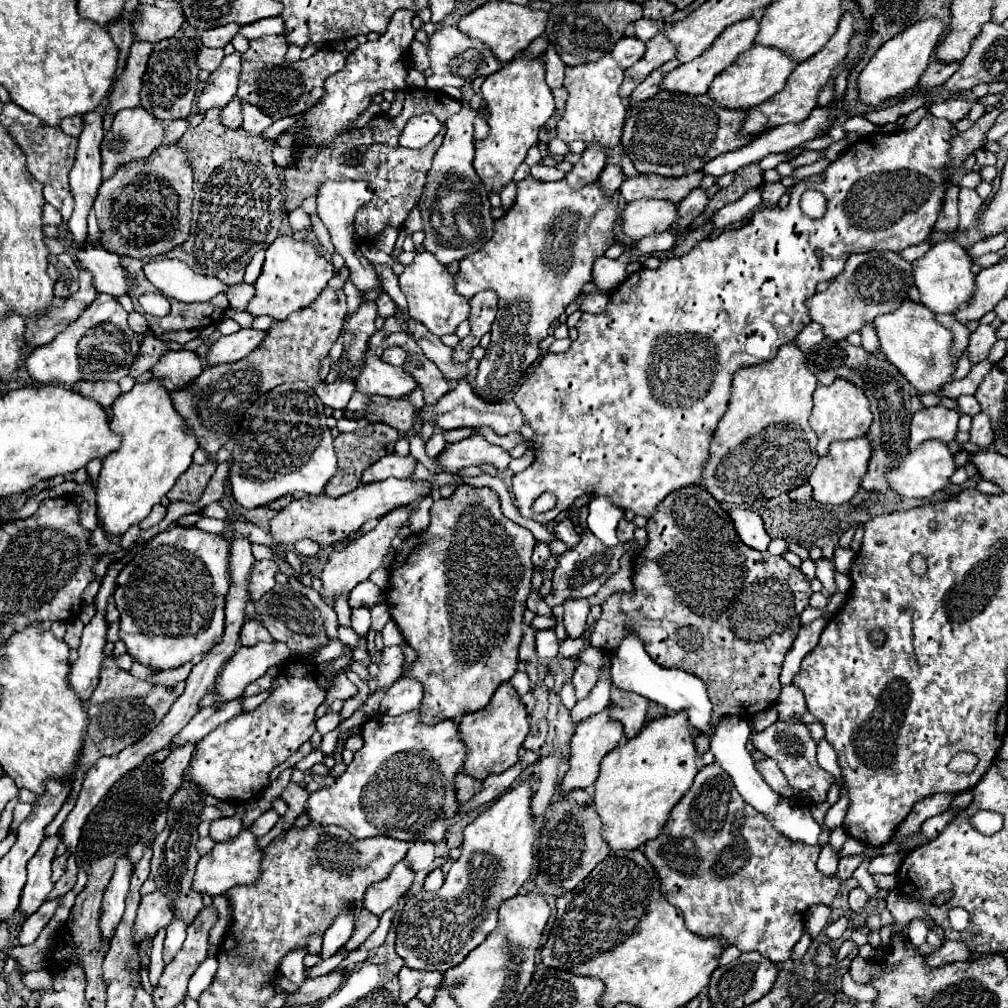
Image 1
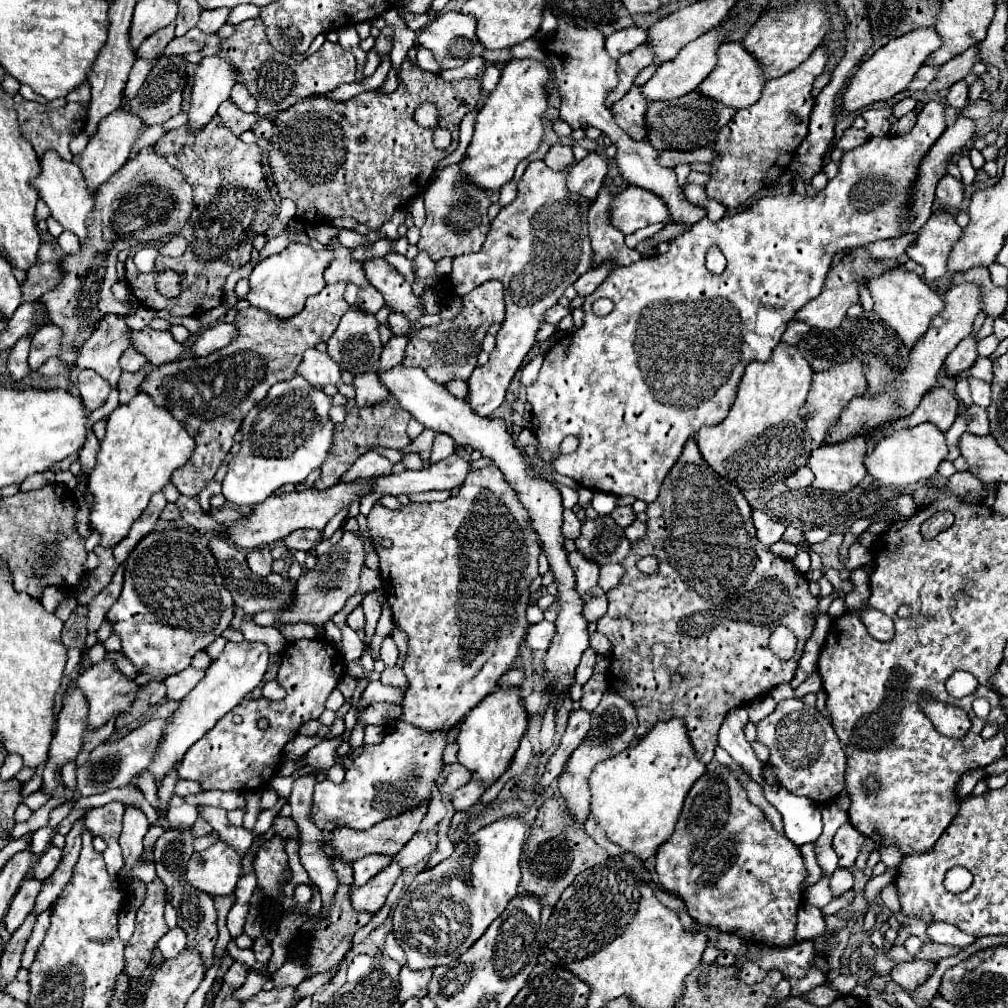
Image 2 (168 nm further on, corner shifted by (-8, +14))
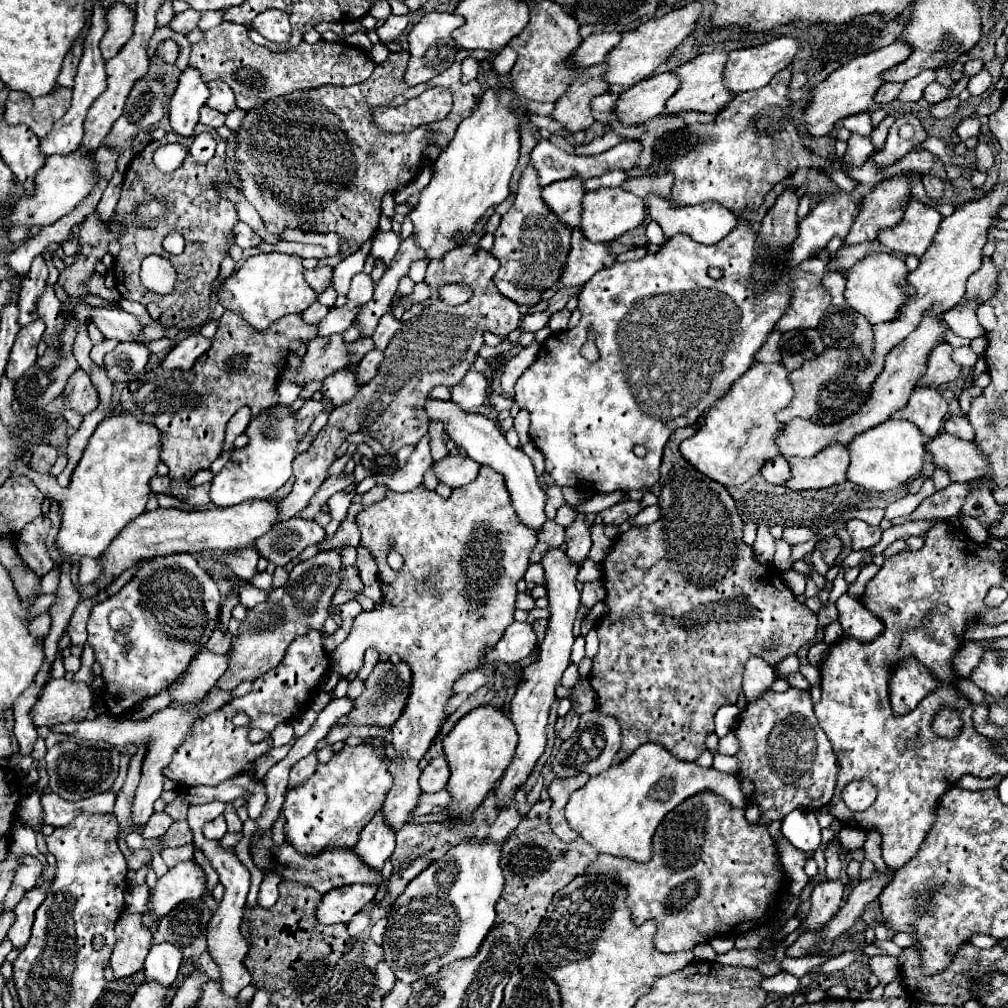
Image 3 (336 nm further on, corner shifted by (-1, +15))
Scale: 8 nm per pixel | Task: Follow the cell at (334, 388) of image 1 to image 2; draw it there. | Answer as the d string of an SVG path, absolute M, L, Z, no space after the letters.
M311 348L307 354L303 354L303 360L299 364L299 374L307 378L311 384L327 386L327 384L341 384L341 368L337 362L333 362L327 354L321 354L319 350Z

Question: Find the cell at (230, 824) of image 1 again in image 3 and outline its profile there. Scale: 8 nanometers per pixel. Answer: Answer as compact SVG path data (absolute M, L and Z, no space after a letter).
M204 803L204 805L190 805L188 809L188 823L190 829L194 833L194 845L196 849L200 849L206 859L210 861L210 865L214 867L214 871L220 875L220 883L224 885L224 899L220 901L216 913L212 915L210 923L208 923L208 953L212 955L214 963L220 967L220 985L222 985L222 993L228 997L238 997L238 993L252 981L250 973L244 967L244 957L248 953L248 943L240 933L240 925L242 925L242 911L246 905L246 895L248 895L248 887L250 887L250 871L240 863L240 859L236 857L236 853L232 849L220 849L218 841L208 841L202 835L202 825L216 819L218 815L222 815L226 809L226 803Z

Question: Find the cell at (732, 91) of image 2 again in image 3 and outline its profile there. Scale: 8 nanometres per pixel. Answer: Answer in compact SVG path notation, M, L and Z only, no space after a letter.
M714 51L714 53L704 53L694 57L692 61L680 65L676 71L676 77L680 81L680 89L666 101L666 115L676 115L682 111L702 111L702 113L712 113L716 115L718 111L722 111L722 107L732 101L734 95L728 93L728 89L724 89L722 83L722 69L728 61L728 53L724 51Z

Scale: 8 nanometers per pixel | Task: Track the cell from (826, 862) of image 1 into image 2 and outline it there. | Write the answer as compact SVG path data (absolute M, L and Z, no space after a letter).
M839 866L833 874L831 874L831 890L835 896L841 896L843 892L851 890L853 886L853 874L849 868L843 868Z

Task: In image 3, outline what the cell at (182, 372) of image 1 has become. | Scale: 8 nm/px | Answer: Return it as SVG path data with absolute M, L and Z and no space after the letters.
M112 301L114 307L92 307L90 321L108 337L108 339L118 339L118 341L134 341L132 335L136 335L142 325L140 321L122 311L120 301Z

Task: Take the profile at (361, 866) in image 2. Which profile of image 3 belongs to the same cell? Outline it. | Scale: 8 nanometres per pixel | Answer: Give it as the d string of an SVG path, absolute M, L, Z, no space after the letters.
M378 811L374 819L362 829L360 845L356 845L354 851L362 861L366 861L366 865L380 871L384 861L394 851L394 839L396 839L394 829L388 825L384 813Z

